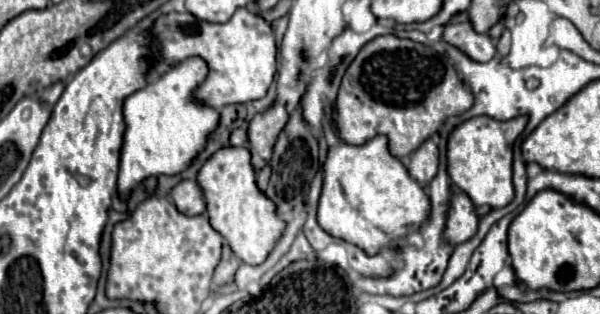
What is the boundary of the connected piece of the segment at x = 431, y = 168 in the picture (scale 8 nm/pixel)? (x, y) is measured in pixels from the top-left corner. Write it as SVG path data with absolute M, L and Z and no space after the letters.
M428 139L424 141L412 155L406 165L410 177L414 177L422 187L428 185L428 181L436 175L438 169L438 147Z

